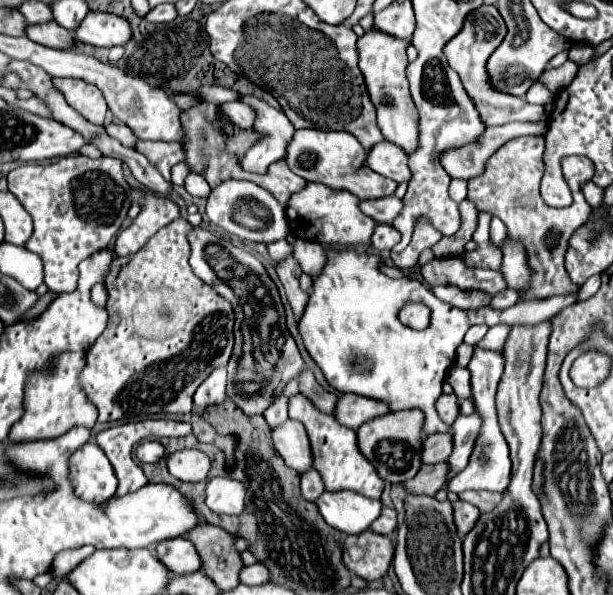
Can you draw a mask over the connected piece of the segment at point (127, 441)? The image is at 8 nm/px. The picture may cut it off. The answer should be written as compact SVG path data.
M145 419L137 422L128 422L122 425L105 429L97 435L97 445L105 451L105 455L109 457L115 475L119 479L119 487L117 487L117 495L127 495L137 491L139 487L145 487L149 483L149 479L145 477L143 469L133 461L131 457L131 449L137 441L143 441L147 437L185 437L191 433L191 423L185 421L174 421L171 419Z

